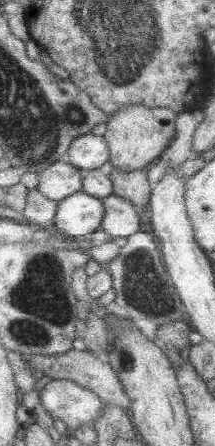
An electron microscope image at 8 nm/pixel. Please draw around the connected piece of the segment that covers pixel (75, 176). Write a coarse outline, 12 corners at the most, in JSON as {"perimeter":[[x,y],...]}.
{"perimeter":[[58,161],[41,175],[38,189],[62,201],[82,190],[83,173]]}

